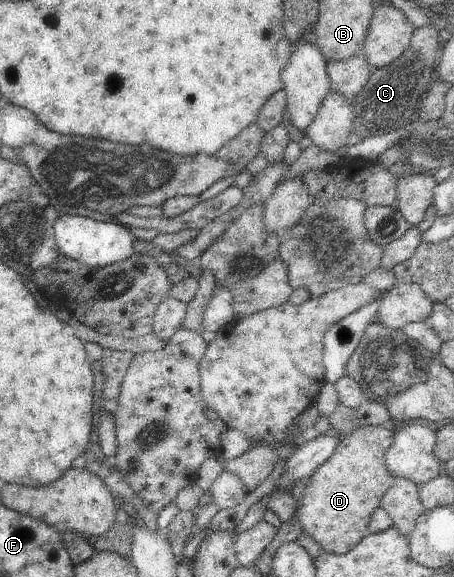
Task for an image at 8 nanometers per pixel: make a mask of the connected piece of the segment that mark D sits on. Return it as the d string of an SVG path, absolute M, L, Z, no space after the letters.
M383 426L358 427L347 435L334 450L328 461L325 461L311 475L302 497L302 506L295 513L306 534L311 535L328 554L345 554L362 541L367 535L366 527L370 515L380 505L383 495L397 482L386 467L385 457L389 447L394 443L395 432Z

